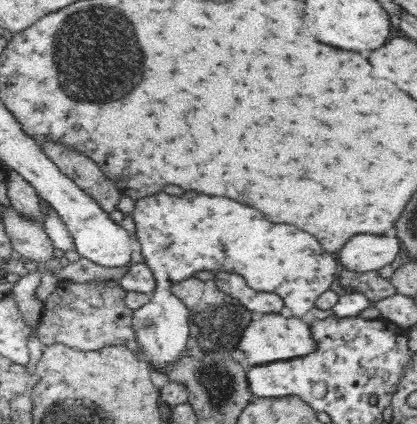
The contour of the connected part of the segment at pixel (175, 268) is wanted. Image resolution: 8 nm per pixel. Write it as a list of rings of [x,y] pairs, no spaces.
[[[188,191],[188,193],[184,193],[182,197],[172,197],[172,195],[166,195],[166,193],[158,193],[158,195],[152,195],[152,197],[145,196],[143,199],[136,200],[134,206],[134,211],[132,211],[132,218],[136,227],[134,237],[138,237],[138,241],[140,241],[140,245],[142,245],[142,255],[144,255],[146,265],[152,270],[152,276],[154,277],[154,290],[150,292],[152,299],[150,299],[148,303],[144,303],[142,307],[133,310],[133,327],[135,328],[137,343],[139,343],[139,349],[143,351],[143,355],[148,361],[160,361],[160,359],[172,361],[172,359],[178,359],[180,353],[182,353],[182,349],[187,346],[186,341],[188,341],[188,335],[190,335],[188,329],[188,316],[190,313],[189,309],[184,305],[183,299],[180,299],[178,295],[174,294],[174,283],[192,277],[197,271],[213,271],[215,273],[231,271],[232,273],[237,273],[247,281],[248,287],[251,287],[254,291],[276,292],[276,295],[279,295],[283,299],[284,305],[288,307],[288,309],[291,309],[294,317],[308,321],[311,318],[310,309],[315,306],[315,301],[322,295],[322,291],[328,291],[328,289],[330,289],[334,273],[336,269],[338,269],[336,259],[334,259],[330,253],[326,253],[326,251],[320,247],[318,239],[312,237],[310,233],[304,233],[304,231],[300,231],[300,229],[296,229],[296,227],[292,227],[292,225],[286,225],[286,223],[270,223],[260,211],[256,211],[256,209],[252,209],[252,207],[246,207],[246,205],[242,205],[242,203],[236,203],[236,201],[232,201],[232,199],[226,199],[226,197],[208,197],[208,195],[200,195],[200,193],[196,193],[196,191]]]

